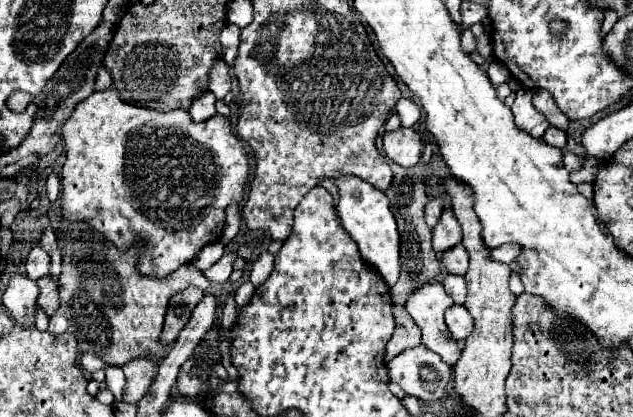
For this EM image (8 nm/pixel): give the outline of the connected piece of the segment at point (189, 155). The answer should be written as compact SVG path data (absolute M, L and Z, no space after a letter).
M113 86L107 88L107 90L95 90L91 96L87 96L85 100L81 100L75 106L71 118L63 124L63 142L65 142L65 152L67 152L67 160L65 160L65 166L61 170L61 186L63 186L61 214L63 214L63 220L71 220L71 222L83 220L83 222L87 222L95 232L99 232L99 236L105 242L115 244L119 250L127 250L133 242L143 238L147 242L147 250L143 252L143 256L139 260L139 272L145 274L145 276L149 274L149 276L163 278L163 276L175 272L181 264L189 264L205 244L219 240L221 230L223 230L223 222L225 222L225 206L231 204L231 202L243 200L243 190L245 190L245 184L249 180L247 150L237 140L237 136L231 132L227 118L215 114L211 120L195 124L191 120L189 112L183 112L183 110L155 112L155 110L147 110L147 108L127 104L127 102L121 100L119 92L115 92Z

